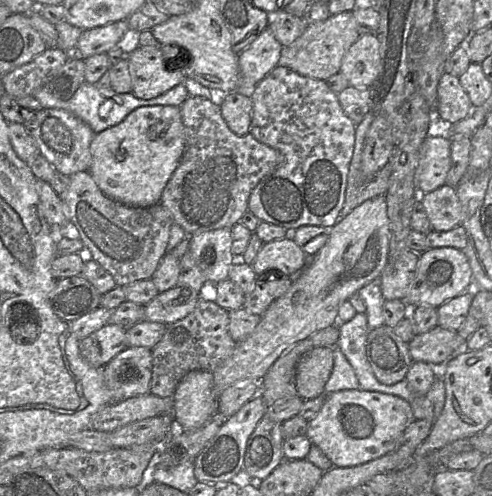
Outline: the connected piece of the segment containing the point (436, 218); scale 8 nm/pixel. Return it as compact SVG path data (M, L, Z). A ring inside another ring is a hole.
M445 184L420 196L432 230L448 231L461 226L462 205L456 187Z

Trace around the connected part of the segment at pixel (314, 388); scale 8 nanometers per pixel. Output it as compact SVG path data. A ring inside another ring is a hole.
M316 347L304 353L296 365L298 395L308 400L324 394L333 364L333 347Z

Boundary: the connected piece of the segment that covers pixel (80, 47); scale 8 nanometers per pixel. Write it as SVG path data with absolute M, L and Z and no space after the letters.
M120 20L104 26L83 30L78 39L75 50L67 53L72 53L72 56L78 56L82 59L86 59L96 54L107 53L107 51L116 46L128 29L127 20Z

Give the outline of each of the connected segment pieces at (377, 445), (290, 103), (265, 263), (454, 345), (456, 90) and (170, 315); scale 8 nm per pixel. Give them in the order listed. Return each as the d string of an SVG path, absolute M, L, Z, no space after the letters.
M361 388L328 394L317 415L308 422L306 436L330 459L333 466L349 467L379 458L396 448L406 428L415 420L410 401L399 396Z
M277 65L260 80L250 98L250 134L259 142L280 151L283 162L251 191L248 210L259 220L281 226L288 232L306 225L332 228L345 203L356 133L356 125L344 113L337 93L331 91L324 80L306 77Z
M290 236L263 243L251 264L256 276L283 274L295 280L305 270L306 253Z
M436 326L428 332L415 336L408 344L413 361L427 362L440 368L456 352L463 349L465 342L457 331Z
M447 71L439 80L437 93L435 117L445 125L462 120L474 108L459 77Z
M176 285L159 292L145 305L142 320L161 322L166 325L174 323L190 314L199 300L199 294L195 291L192 292L189 288Z

